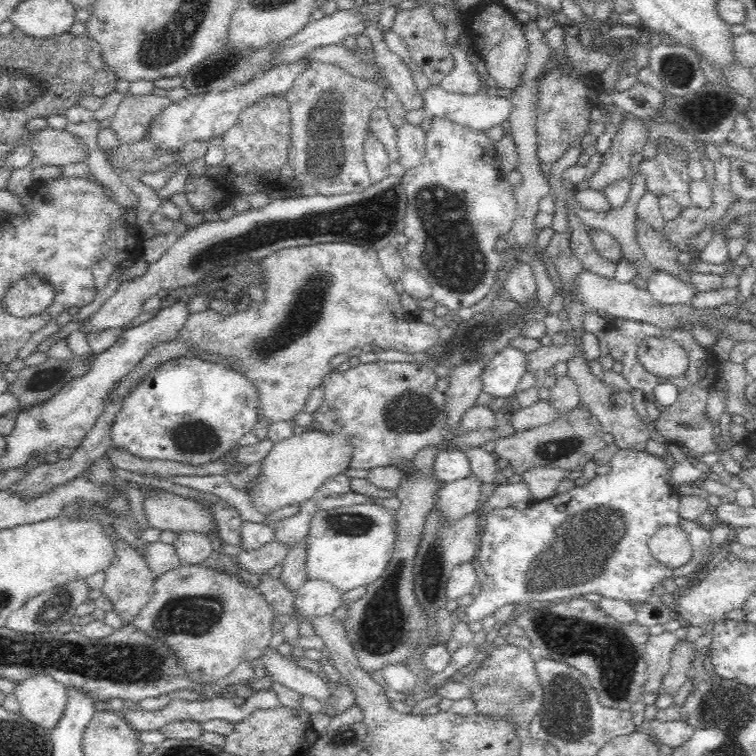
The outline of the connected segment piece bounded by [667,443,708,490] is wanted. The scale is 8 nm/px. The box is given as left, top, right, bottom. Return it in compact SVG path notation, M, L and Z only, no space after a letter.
M668 443L667 451L674 459L674 466L669 471L670 484L684 490L707 475L708 471L690 459L688 450L682 444Z

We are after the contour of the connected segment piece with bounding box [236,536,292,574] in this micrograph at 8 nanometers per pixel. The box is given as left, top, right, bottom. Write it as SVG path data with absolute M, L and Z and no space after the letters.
M275 536L256 550L240 551L237 557L237 563L250 573L260 574L267 572L271 568L275 568L277 564L281 563L288 554L289 548L292 544L284 540L278 540Z

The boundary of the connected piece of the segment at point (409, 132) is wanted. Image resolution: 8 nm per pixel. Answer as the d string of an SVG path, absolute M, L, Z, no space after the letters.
M406 123L398 130L397 150L405 172L420 163L424 146L425 132L419 126Z

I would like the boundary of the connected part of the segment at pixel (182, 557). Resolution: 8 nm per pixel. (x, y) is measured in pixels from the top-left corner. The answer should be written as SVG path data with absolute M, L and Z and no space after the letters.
M182 532L173 542L181 564L203 564L214 552L208 535L202 532Z

